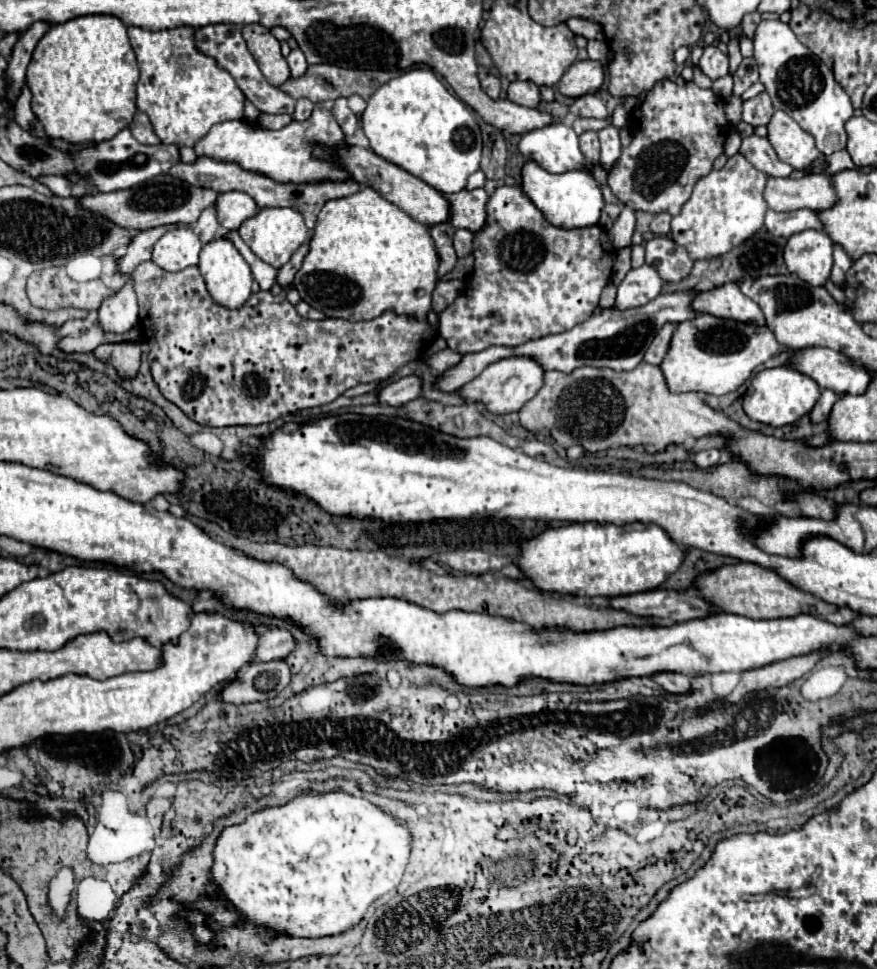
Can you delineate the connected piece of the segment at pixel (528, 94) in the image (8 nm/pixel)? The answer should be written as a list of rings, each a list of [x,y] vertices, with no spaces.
[[[516,80],[508,86],[508,100],[526,108],[538,108],[542,102],[542,96],[540,96],[540,88],[534,82]]]

